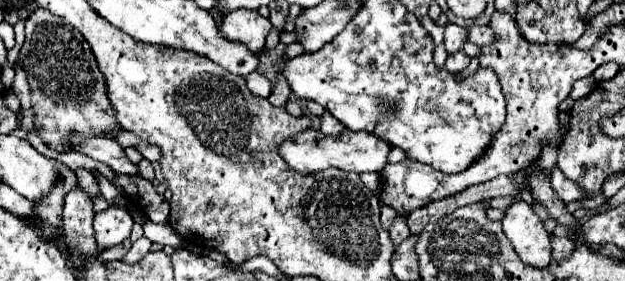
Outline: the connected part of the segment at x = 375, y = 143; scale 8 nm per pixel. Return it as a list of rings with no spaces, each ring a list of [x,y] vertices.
[[[306,129],[302,133],[296,133],[296,137],[282,141],[282,145],[278,147],[278,153],[282,153],[282,159],[298,173],[318,173],[328,167],[336,167],[346,173],[364,173],[364,171],[384,169],[390,153],[390,145],[386,145],[382,139],[366,131],[360,131],[360,133],[344,131],[336,137],[330,137],[330,135],[324,135],[322,131]]]

